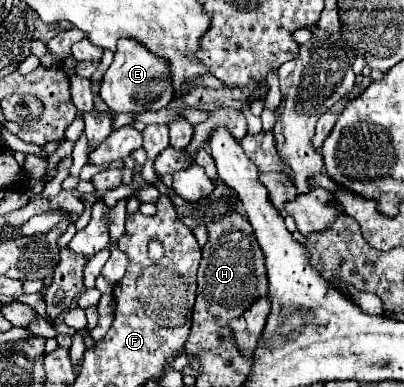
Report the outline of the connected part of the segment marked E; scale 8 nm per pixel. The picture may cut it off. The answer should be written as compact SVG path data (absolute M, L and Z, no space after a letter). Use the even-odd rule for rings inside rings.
M120 39L114 53L114 63L108 67L102 79L100 95L108 109L114 113L140 113L140 111L158 111L174 99L174 89L170 81L170 71L164 59L150 53L134 39Z

